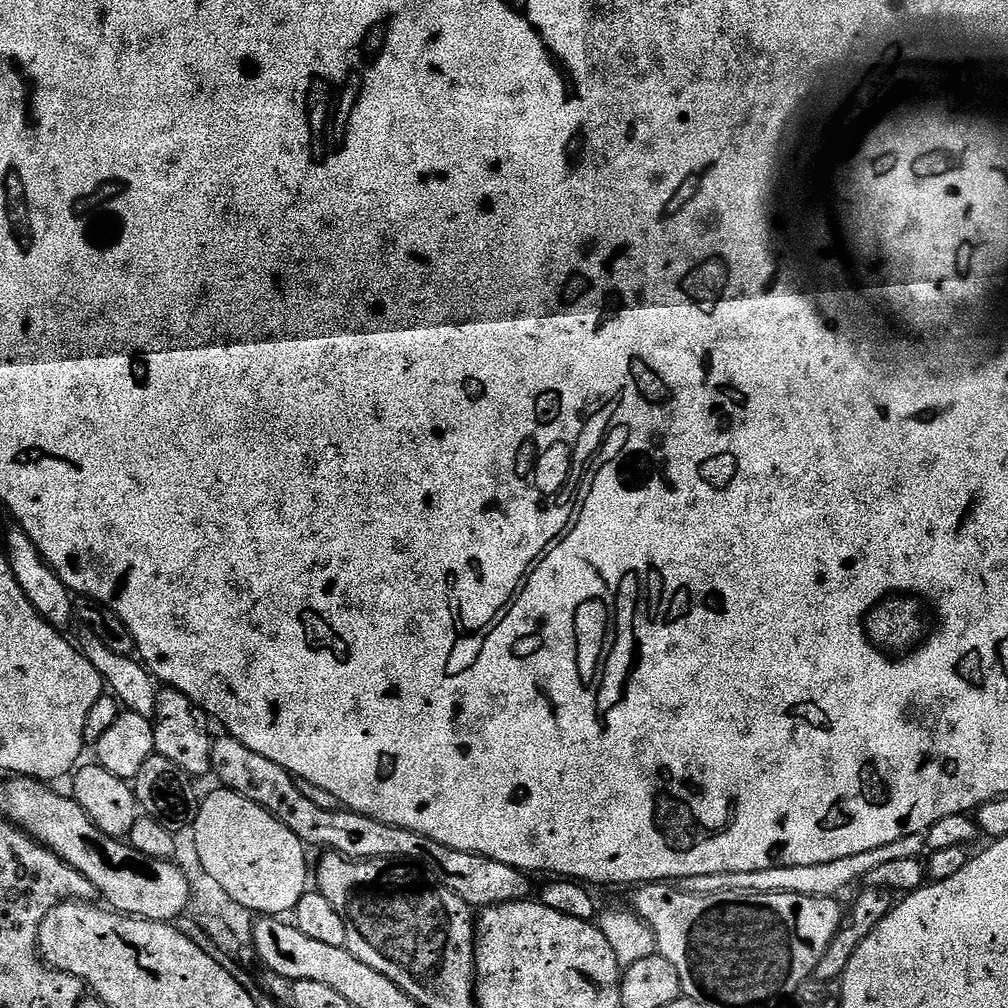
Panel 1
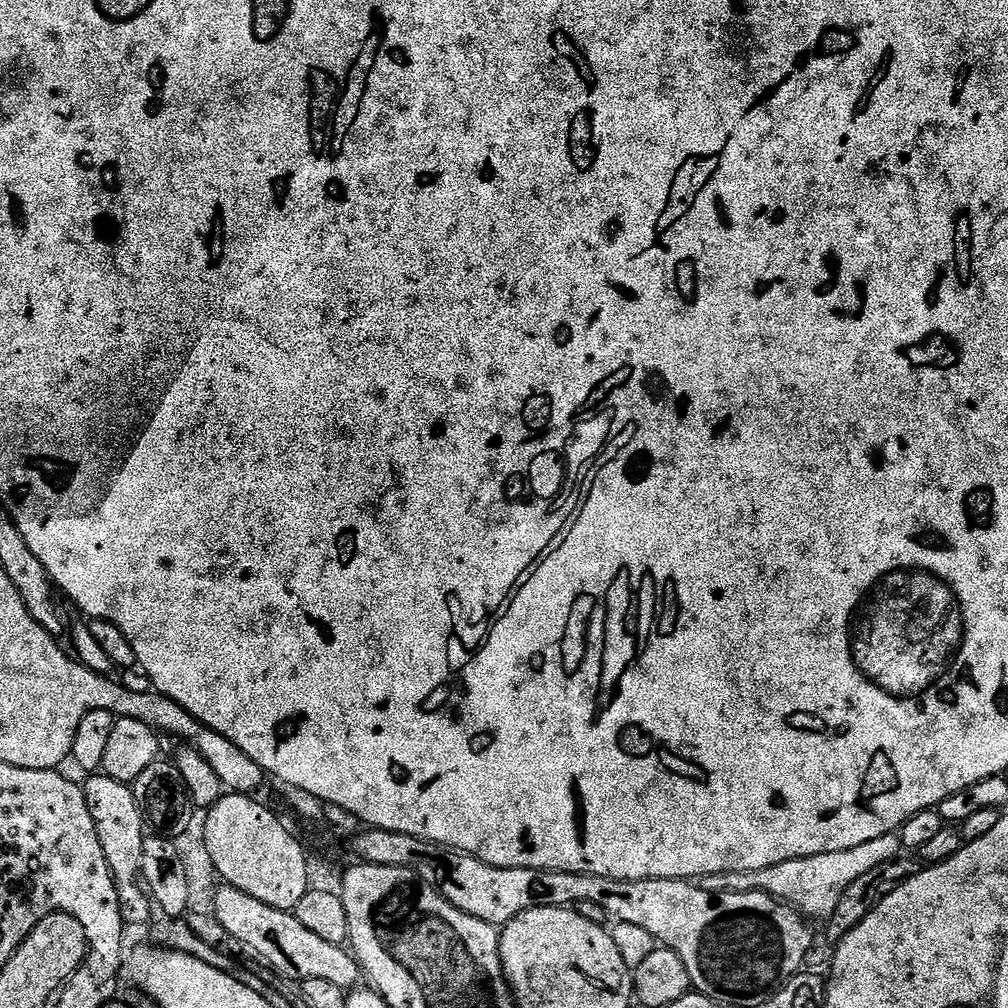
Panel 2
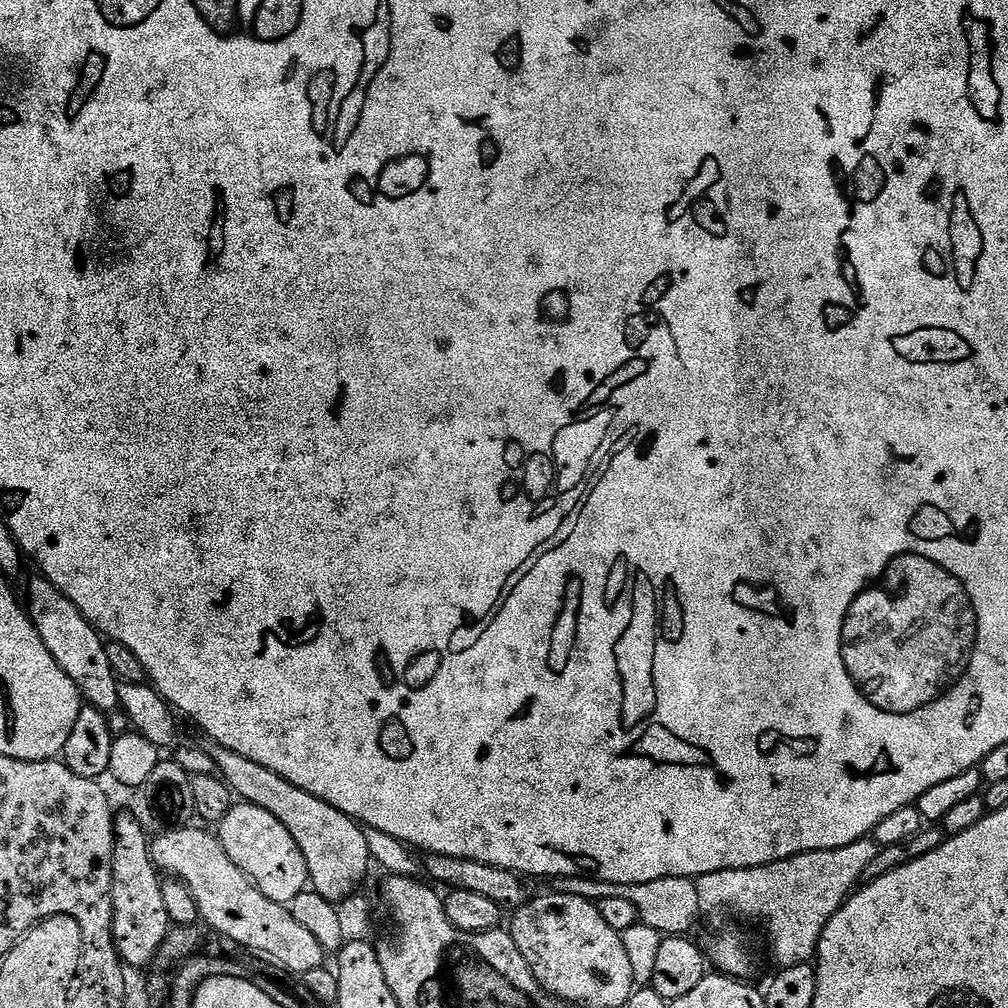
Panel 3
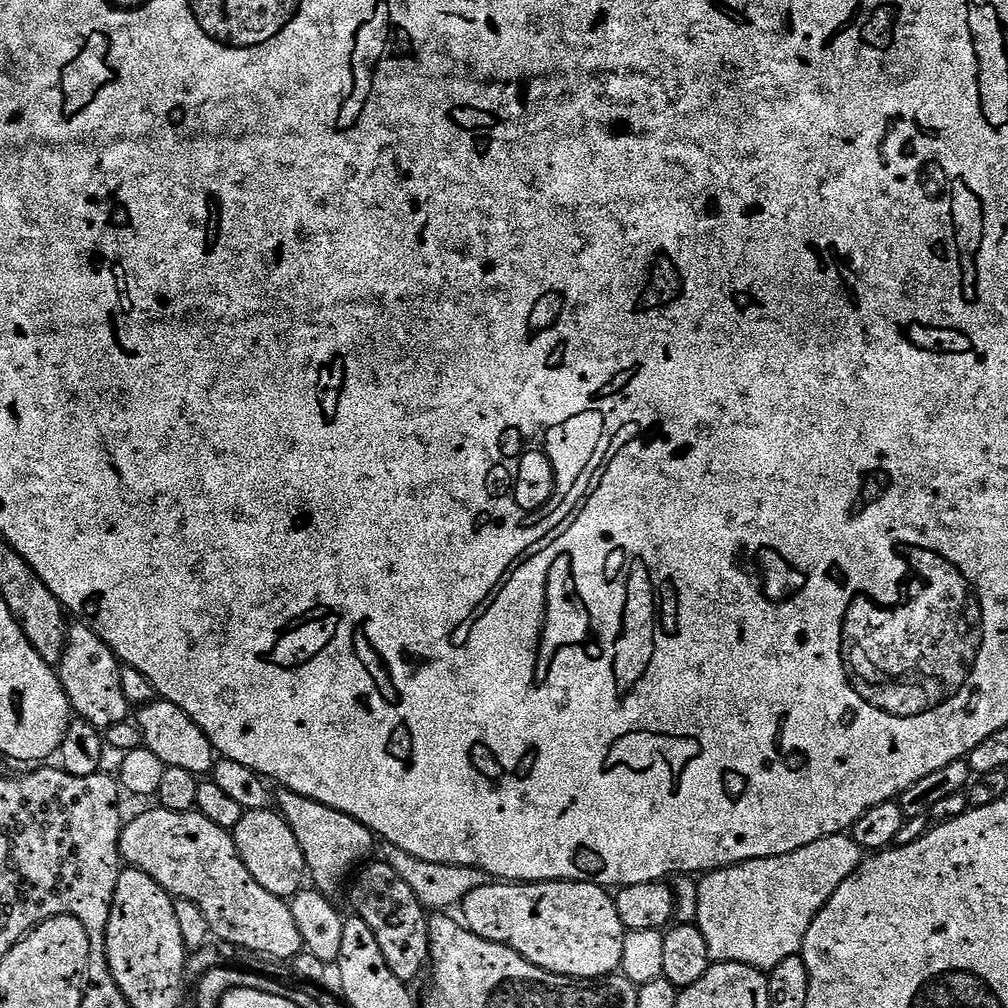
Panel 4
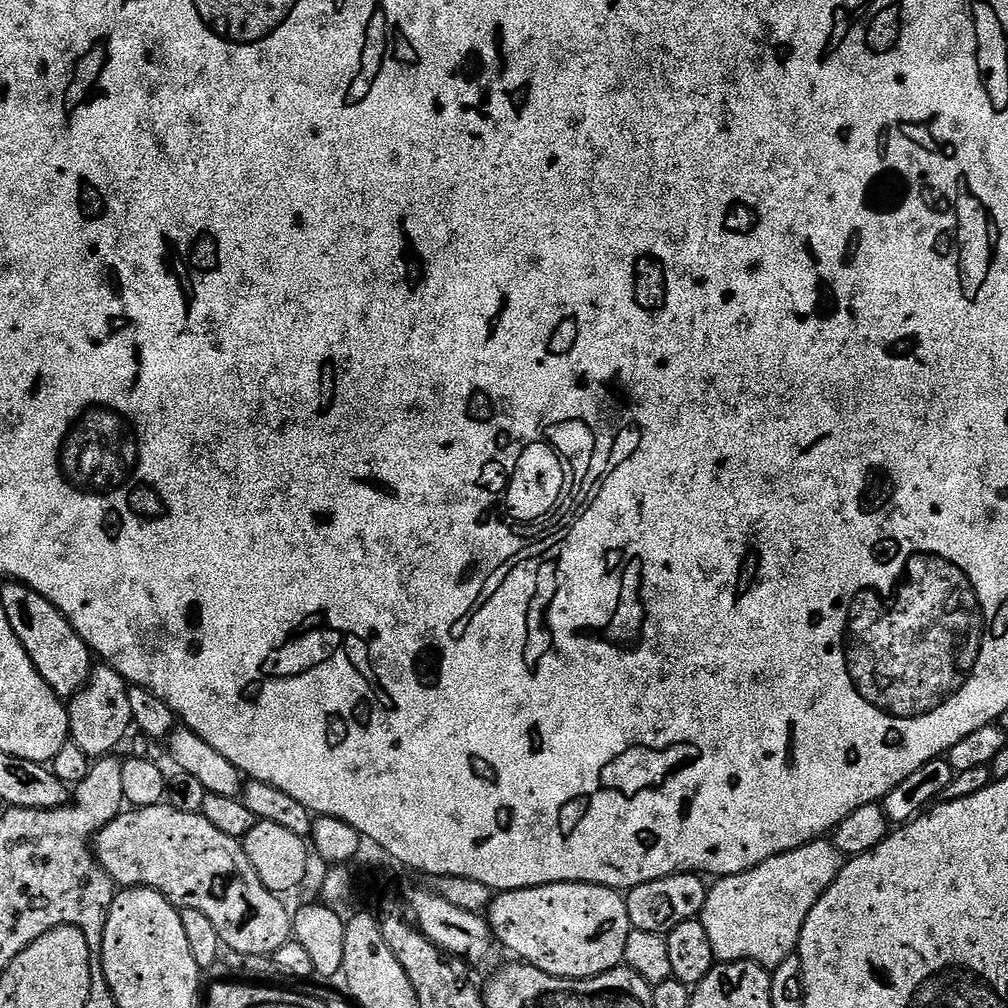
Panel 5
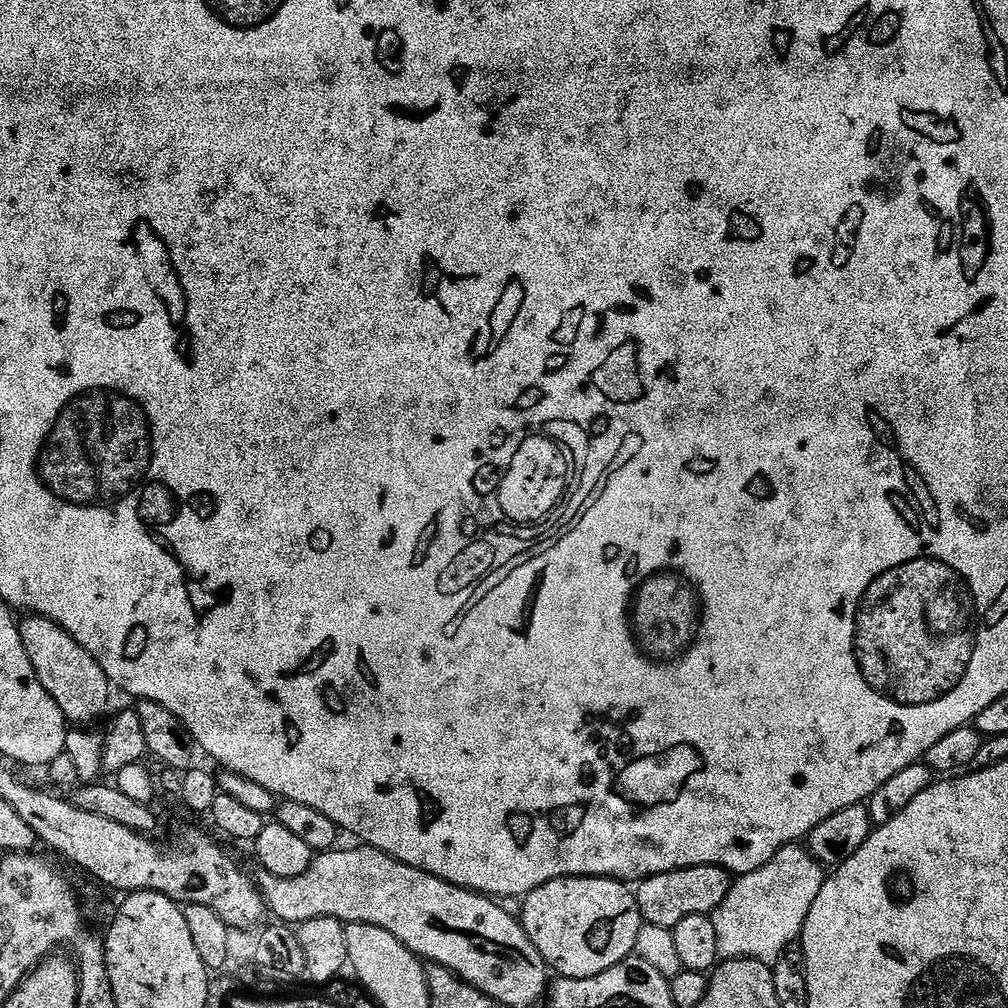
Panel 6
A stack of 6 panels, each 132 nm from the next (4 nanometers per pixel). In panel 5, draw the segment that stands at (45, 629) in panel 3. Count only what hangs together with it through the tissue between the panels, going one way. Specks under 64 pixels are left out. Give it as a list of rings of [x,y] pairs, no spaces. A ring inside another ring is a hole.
[[[100,662],[93,667],[86,686],[67,701],[71,743],[82,746],[89,758],[113,755],[117,751],[116,747],[127,738],[128,731],[133,731],[129,687],[128,681],[122,678],[122,674],[118,674],[118,670]]]

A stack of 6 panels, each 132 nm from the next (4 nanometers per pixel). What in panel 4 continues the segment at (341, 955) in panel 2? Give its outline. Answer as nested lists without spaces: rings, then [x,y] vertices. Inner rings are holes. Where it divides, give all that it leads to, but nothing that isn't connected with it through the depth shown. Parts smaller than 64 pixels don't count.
[[[153,806],[121,827],[120,858],[125,865],[150,874],[176,900],[194,902],[202,910],[215,939],[217,936],[248,952],[286,962],[292,962],[304,951],[289,901],[270,894],[270,890],[262,890],[254,882],[254,874],[246,870],[233,833],[214,826],[200,812],[175,812]]]

